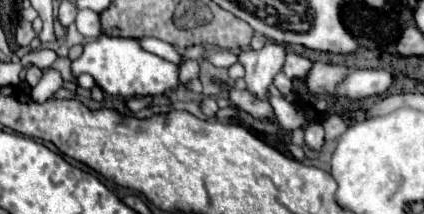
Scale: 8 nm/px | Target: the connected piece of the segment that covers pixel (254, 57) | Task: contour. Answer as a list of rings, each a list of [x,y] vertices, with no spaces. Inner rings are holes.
[[[267,42],[261,50],[253,50],[253,48],[241,50],[237,58],[245,68],[247,90],[255,92],[255,96],[265,98],[265,92],[273,82],[273,76],[281,72],[283,56],[285,56],[285,48],[277,42]]]

